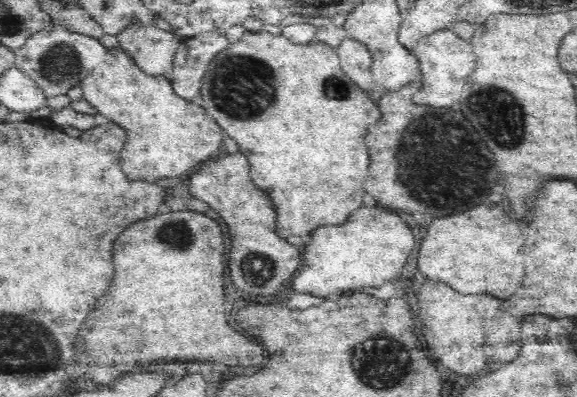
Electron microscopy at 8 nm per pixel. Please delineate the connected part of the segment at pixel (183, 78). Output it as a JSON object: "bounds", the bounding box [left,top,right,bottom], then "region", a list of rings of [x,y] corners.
{"bounds":[170,32,228,101],"region":[[[217,32],[185,37],[176,50],[170,73],[174,91],[190,101],[200,95],[201,83],[208,66],[228,46],[226,35]]]}

